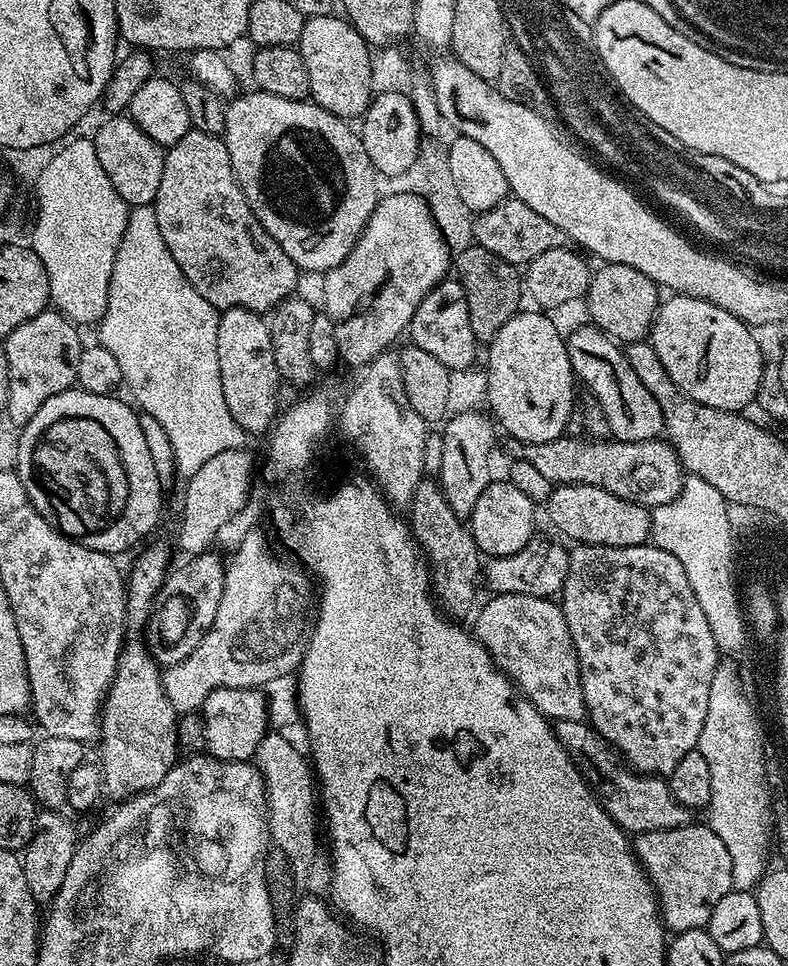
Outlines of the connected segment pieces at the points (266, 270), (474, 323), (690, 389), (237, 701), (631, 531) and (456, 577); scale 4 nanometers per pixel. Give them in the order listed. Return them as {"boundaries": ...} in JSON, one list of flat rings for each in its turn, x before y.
{"boundaries":[[[189,130,165,151,162,186,158,186,154,207,158,230,162,230,162,238,166,238,166,246,170,254,174,254,174,262,178,262,178,270,186,274,190,286,194,286,194,290,198,290,198,294,202,294,210,306,218,310,245,308,268,314,297,291,296,283,302,277,301,269,293,260,286,258,282,246,278,246,278,242,266,234,254,210,250,210,221,137]],[[473,246,455,253,454,276,462,290,466,290,466,310,470,310,470,330,474,330,477,341,488,342,510,322,510,318,521,311,522,276,517,265,490,254,490,250]],[[672,294,656,310,650,342,680,391,702,406,740,412,756,398,766,359,751,327,709,300]],[[216,688,202,709,206,730,207,755,215,760,251,761,262,738,268,735,268,703,258,688]],[[562,484,553,487,546,508,549,522,576,544,638,546,649,543,652,534,652,513,649,509,626,498,618,498,618,494,610,494,610,490,593,484]],[[432,478,421,480,418,490,414,490,414,498,407,509,406,519,411,527,412,537,416,539,427,563,432,594,437,605,453,621,464,622,468,615,468,619,473,615,476,579,480,580,482,576,482,553,474,542,471,527,461,516,454,514,454,510,450,510,446,494]]]}

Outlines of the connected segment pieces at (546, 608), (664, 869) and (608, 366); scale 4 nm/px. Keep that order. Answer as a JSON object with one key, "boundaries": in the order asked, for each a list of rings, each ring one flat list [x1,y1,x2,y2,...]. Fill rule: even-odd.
{"boundaries":[[[502,593,493,595,492,600,484,604,484,609,474,616,476,628,474,635,492,656,496,667,519,688,521,694,532,703,549,721,584,720,584,699,582,698,582,678,578,654,574,650,574,642,570,634,570,626,566,626,566,618,562,614,559,603,546,597,531,597,530,594]],[[689,822,681,828,641,832,635,837,634,851,653,888,656,889,662,923,669,933,704,928,714,906,718,906,718,902,722,902,722,898,726,898,726,894,733,891,730,854,726,850,726,845,722,843,722,838,718,838,718,834,714,834,714,830,707,823]],[[584,322,581,328,576,328,572,333,567,333,566,343,570,354,570,366,572,375,577,381,584,383,583,387,602,402,602,410,606,414,609,433,617,440,626,442,642,442,643,440,655,440,664,432,664,419,662,410,658,410,658,402,654,402,654,394,638,382,638,374,630,370,630,362,624,357,624,348,613,340,607,332,597,328,591,322]]]}

